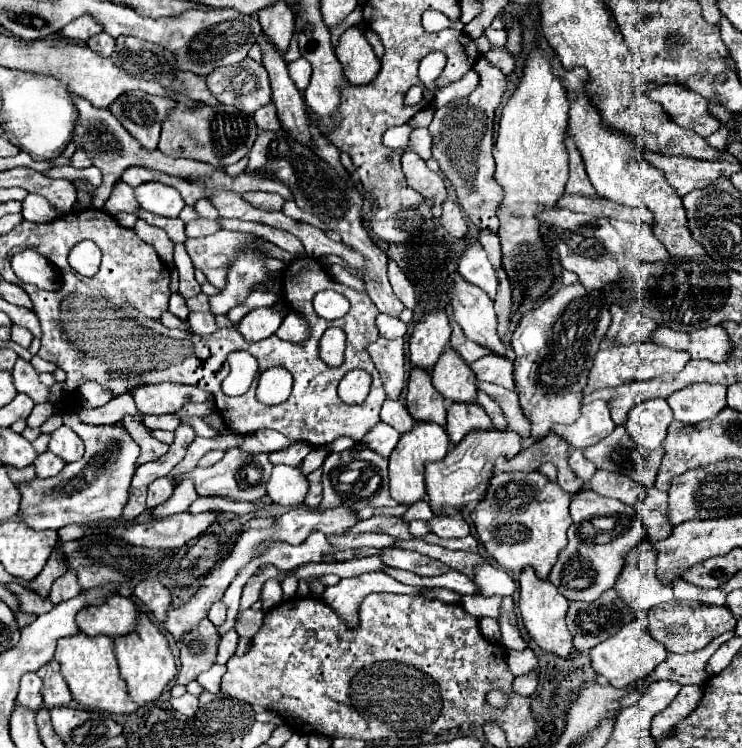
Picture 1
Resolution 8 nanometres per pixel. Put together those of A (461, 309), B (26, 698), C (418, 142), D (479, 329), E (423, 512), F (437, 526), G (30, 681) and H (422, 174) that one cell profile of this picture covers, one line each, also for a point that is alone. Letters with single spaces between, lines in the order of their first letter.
A D
B G
C
E
F
H

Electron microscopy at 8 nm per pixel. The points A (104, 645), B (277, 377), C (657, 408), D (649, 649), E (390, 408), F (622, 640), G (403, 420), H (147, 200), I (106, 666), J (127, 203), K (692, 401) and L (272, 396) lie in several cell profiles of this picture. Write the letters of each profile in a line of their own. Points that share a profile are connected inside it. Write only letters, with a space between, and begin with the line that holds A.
A I
B L
C
D F
E G
H
J
K

